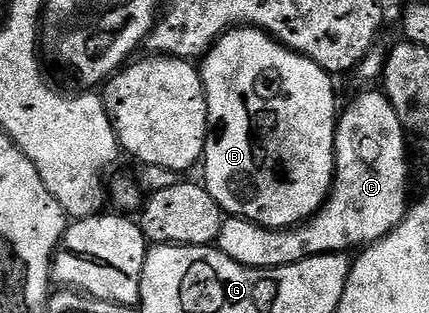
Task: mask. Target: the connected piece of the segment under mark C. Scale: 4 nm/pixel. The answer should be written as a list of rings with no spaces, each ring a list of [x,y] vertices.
[[[381,89],[366,90],[363,94],[358,94],[350,103],[345,103],[344,109],[339,113],[338,120],[334,128],[334,182],[331,186],[330,195],[326,199],[325,204],[317,211],[313,218],[302,223],[300,226],[291,226],[289,230],[269,230],[263,226],[257,226],[254,222],[249,222],[247,218],[227,217],[222,223],[218,240],[217,249],[221,250],[224,256],[228,256],[232,260],[236,260],[245,266],[252,268],[276,268],[277,266],[287,266],[288,264],[296,264],[305,258],[312,256],[320,256],[321,254],[341,254],[343,252],[353,251],[353,246],[357,248],[365,247],[372,242],[378,242],[384,235],[390,234],[406,217],[406,211],[410,207],[410,199],[408,200],[408,190],[410,188],[410,166],[408,164],[408,148],[406,146],[406,138],[408,132],[400,124],[400,116],[396,116],[396,108],[392,108],[392,104],[387,100],[385,93]]]

